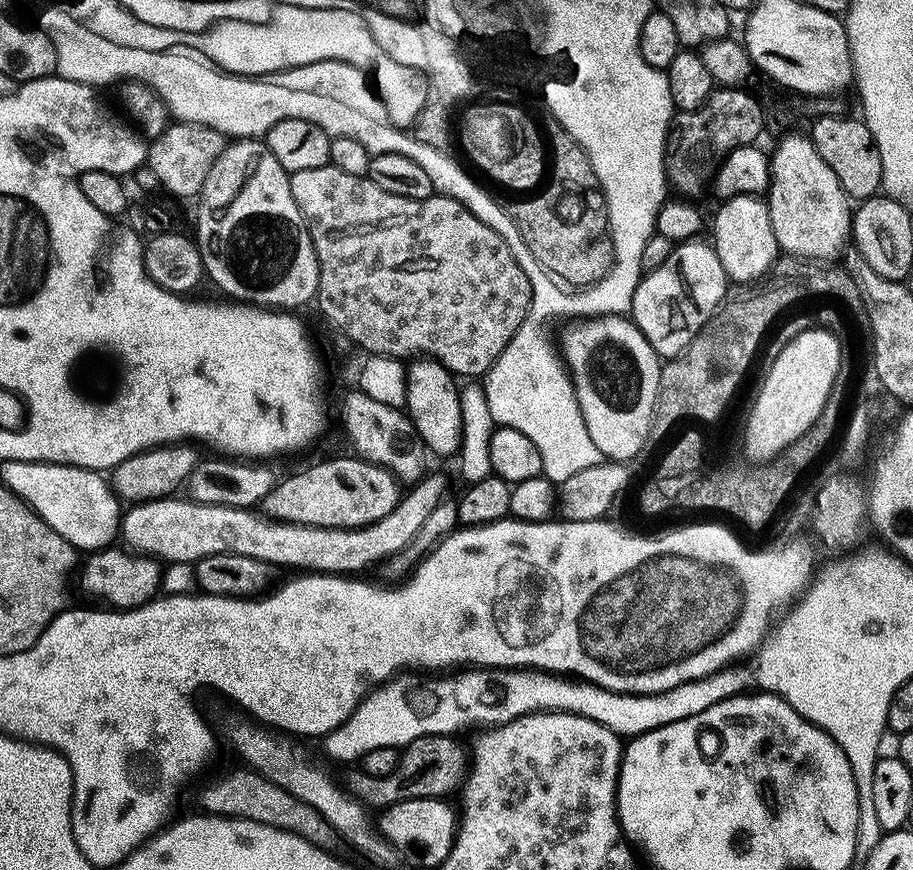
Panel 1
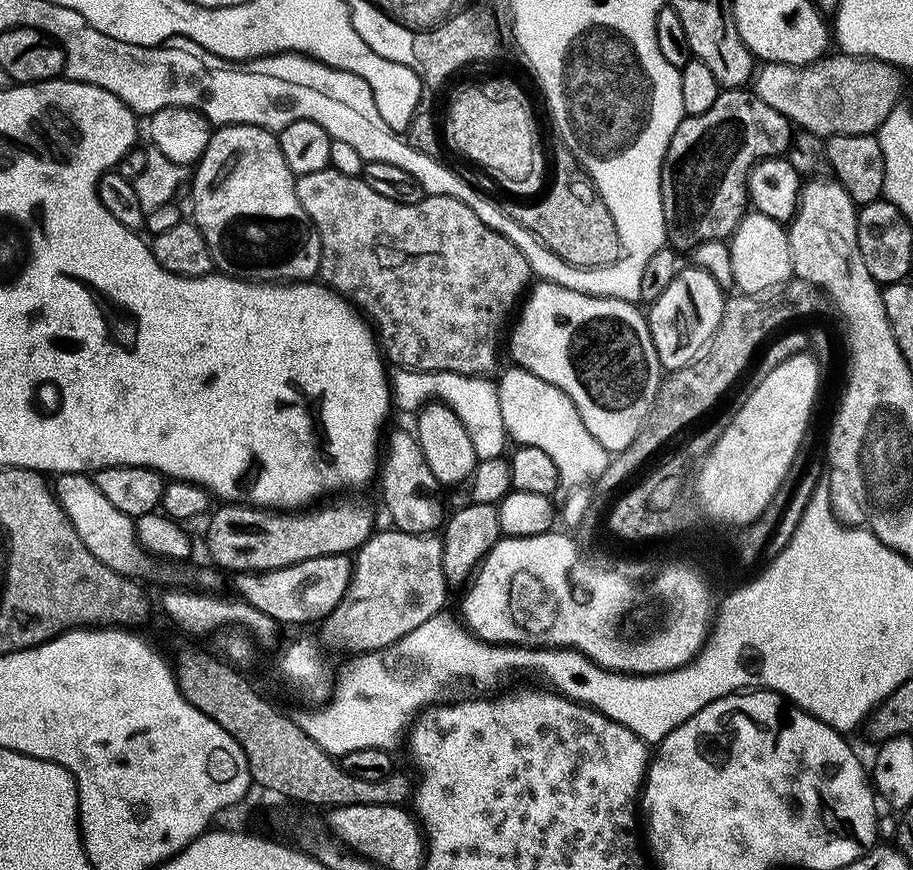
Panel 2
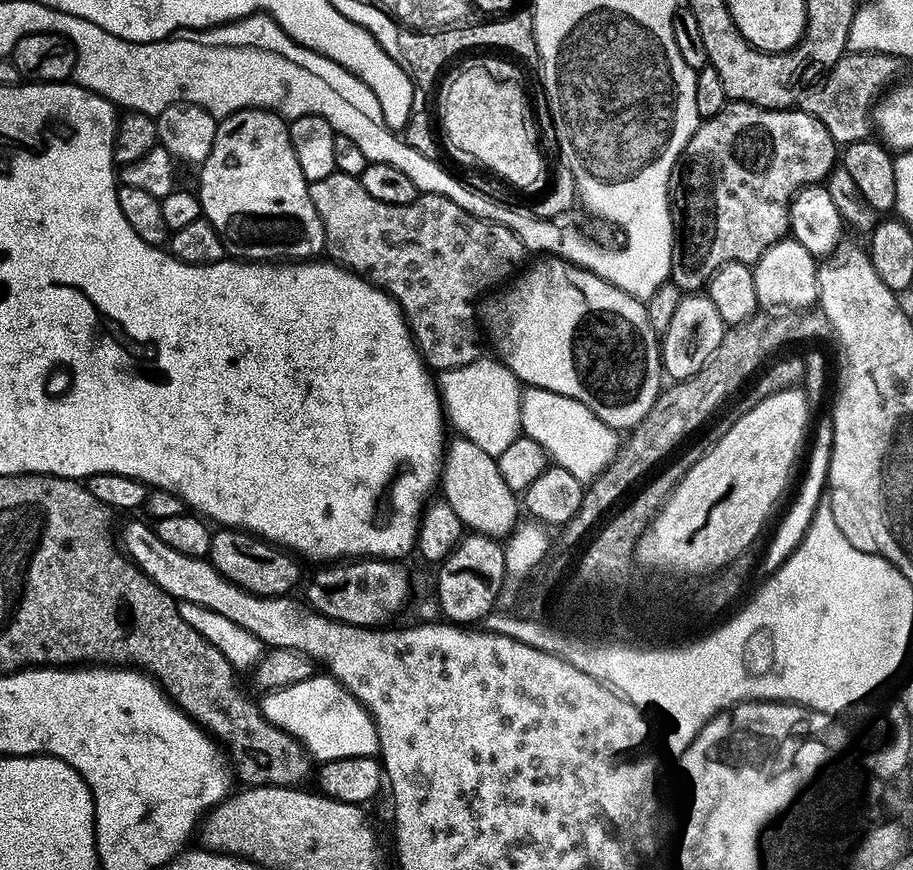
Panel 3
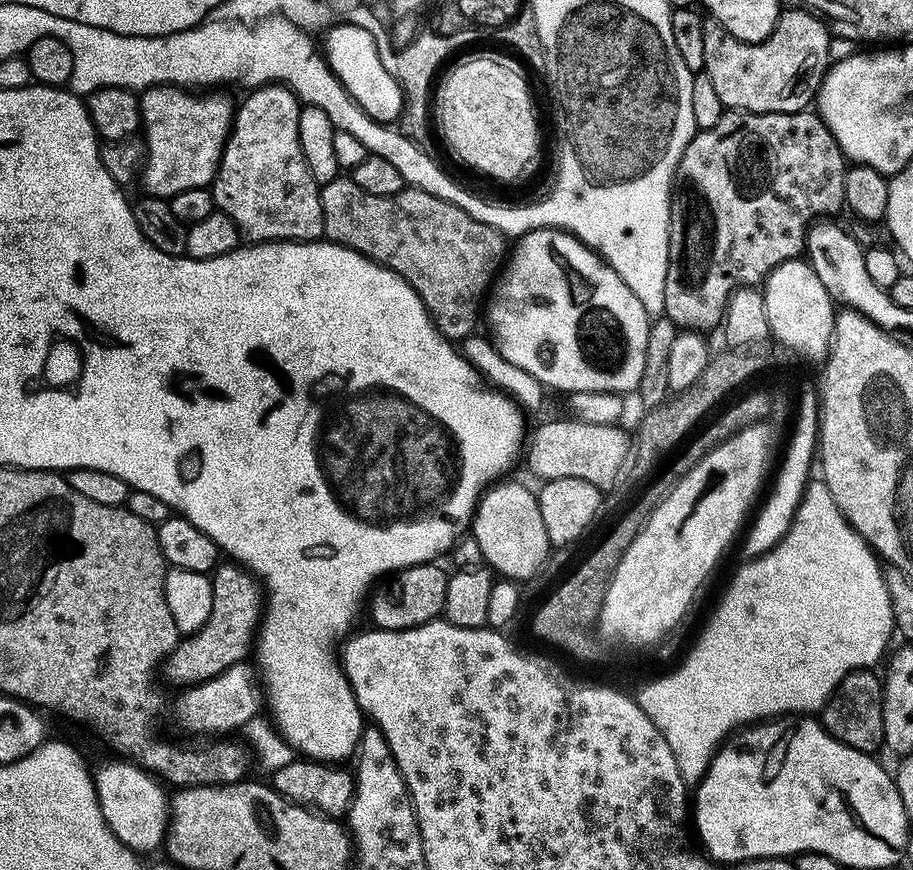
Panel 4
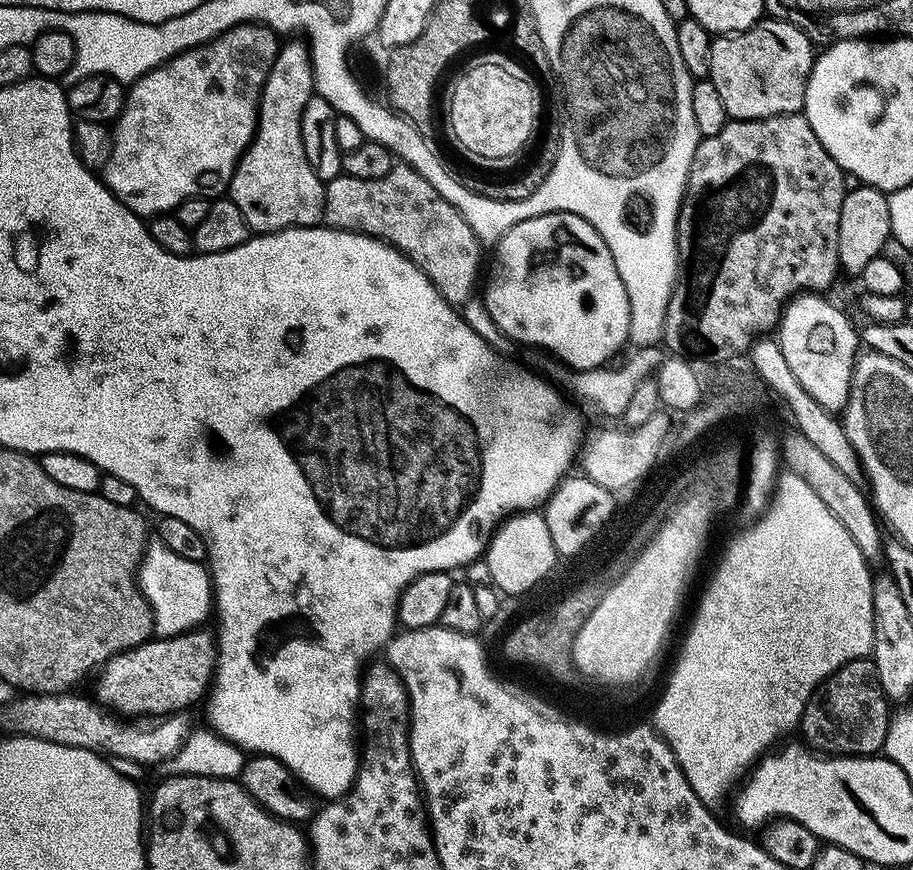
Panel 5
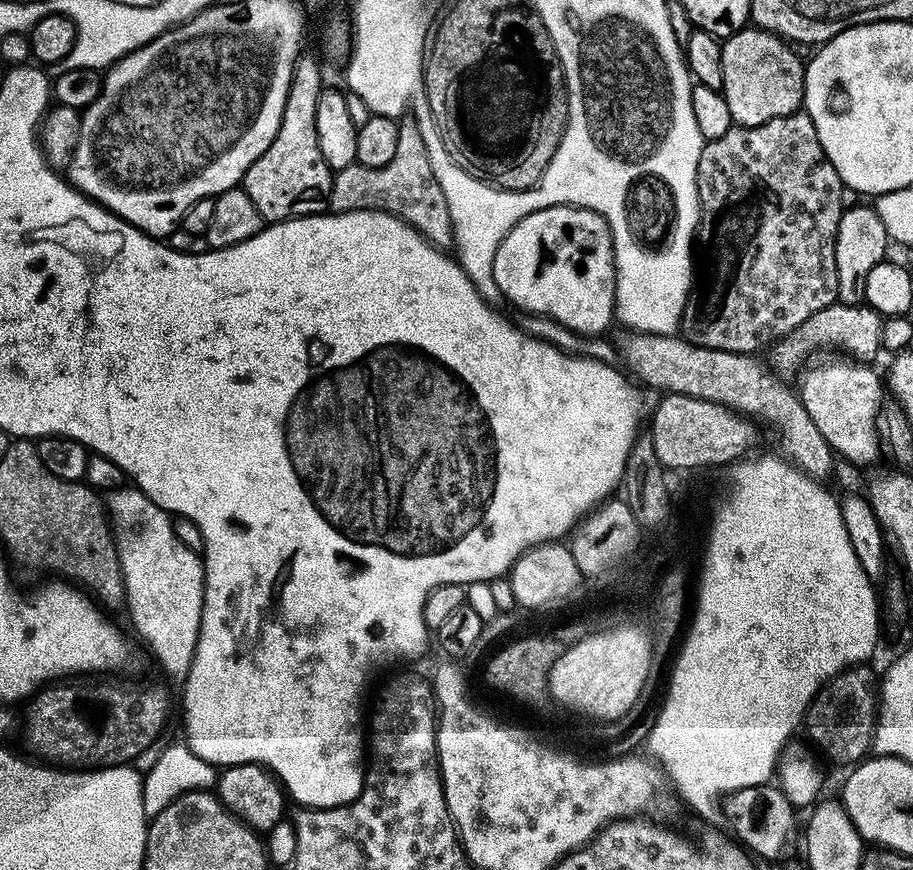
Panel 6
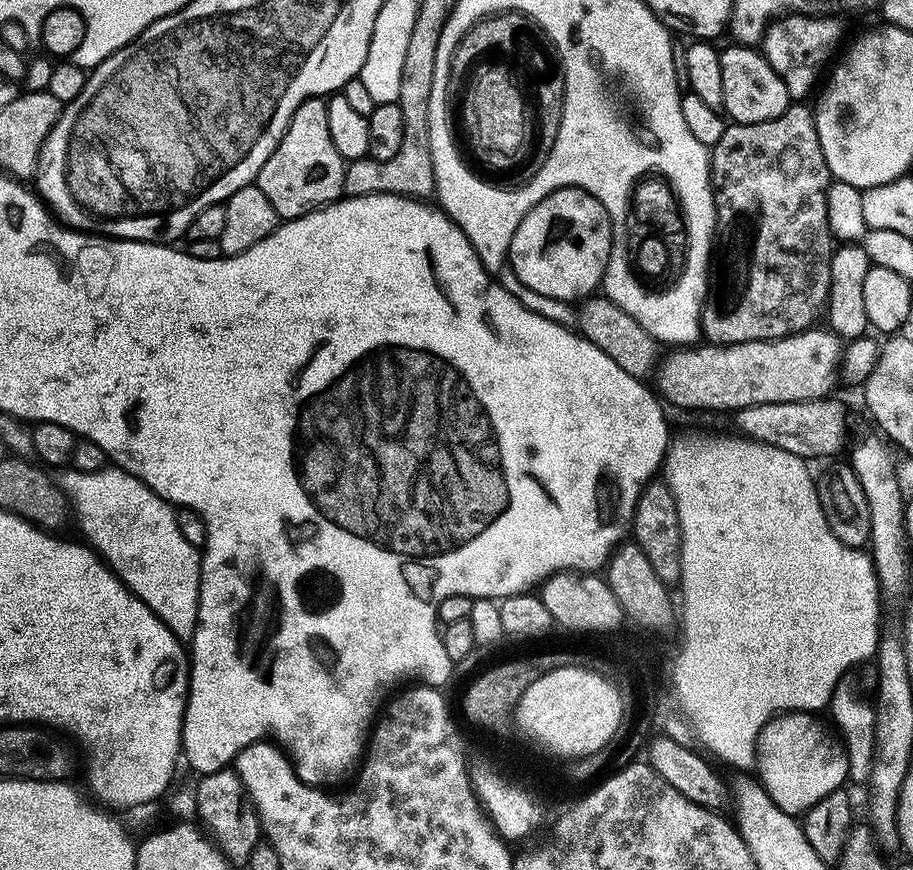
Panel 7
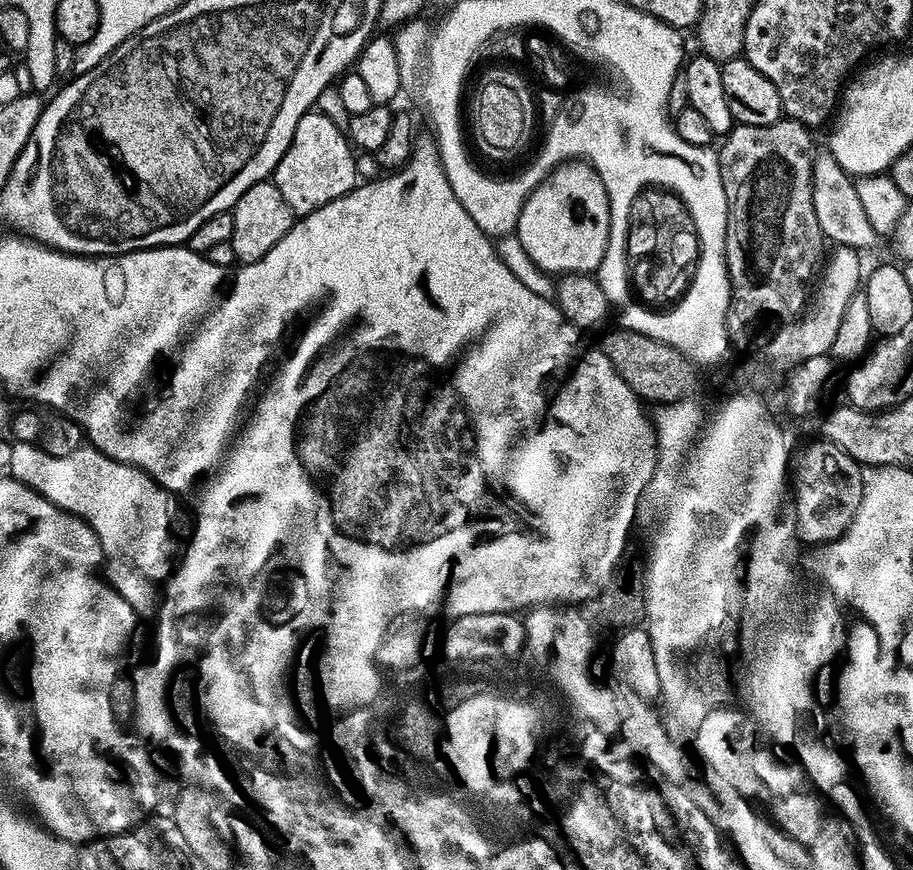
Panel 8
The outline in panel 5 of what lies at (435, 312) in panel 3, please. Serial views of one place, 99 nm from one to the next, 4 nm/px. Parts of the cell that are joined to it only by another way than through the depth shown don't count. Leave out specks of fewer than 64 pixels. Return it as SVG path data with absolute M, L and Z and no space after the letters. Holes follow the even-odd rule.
M403 162L397 163L381 180L359 180L342 174L337 180L327 181L324 224L339 232L372 236L397 248L428 275L450 306L463 306L477 295L476 283L480 280L485 245L459 210L446 202L432 183L418 174L418 170Z

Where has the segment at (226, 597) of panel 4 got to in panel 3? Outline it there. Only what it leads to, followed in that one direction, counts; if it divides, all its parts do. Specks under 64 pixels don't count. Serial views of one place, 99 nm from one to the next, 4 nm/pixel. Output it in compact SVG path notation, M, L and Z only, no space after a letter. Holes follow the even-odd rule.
M220 530L213 535L210 563L229 582L260 597L287 597L295 593L302 567L301 561L293 553L239 530Z

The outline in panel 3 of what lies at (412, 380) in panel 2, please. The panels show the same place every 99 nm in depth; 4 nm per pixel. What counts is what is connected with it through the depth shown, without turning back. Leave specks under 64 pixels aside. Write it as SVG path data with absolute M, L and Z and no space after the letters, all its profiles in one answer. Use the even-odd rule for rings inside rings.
M482 356L470 366L456 368L454 371L444 372L438 378L438 391L441 403L449 423L454 424L463 439L474 442L480 450L498 459L514 442L523 435L521 426L521 402L524 388L520 380L499 359Z

